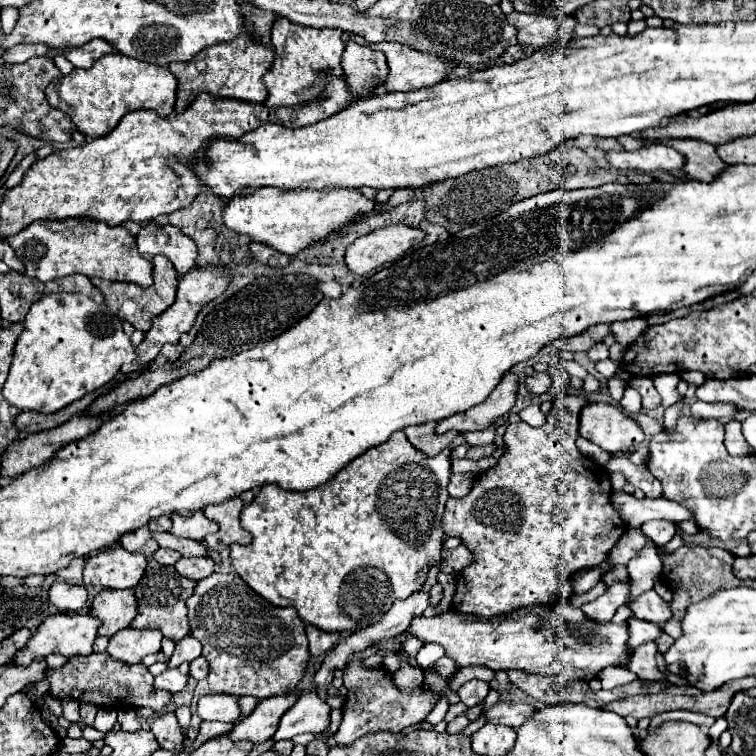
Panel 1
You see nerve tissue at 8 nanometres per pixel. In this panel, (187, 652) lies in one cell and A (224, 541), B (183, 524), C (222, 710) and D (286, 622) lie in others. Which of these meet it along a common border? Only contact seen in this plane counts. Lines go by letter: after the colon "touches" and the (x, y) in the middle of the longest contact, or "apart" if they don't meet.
A: apart
B: apart
C: apart
D: touches (199, 642)

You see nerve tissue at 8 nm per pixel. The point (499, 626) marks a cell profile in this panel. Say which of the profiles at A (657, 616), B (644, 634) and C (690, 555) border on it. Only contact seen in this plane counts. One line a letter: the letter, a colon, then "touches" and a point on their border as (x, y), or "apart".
A: touches (635, 598)
B: touches (627, 634)
C: touches (661, 568)

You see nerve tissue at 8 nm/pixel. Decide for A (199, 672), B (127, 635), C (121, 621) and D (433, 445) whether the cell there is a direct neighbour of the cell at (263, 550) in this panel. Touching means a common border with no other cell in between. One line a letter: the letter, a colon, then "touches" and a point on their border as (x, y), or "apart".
A: apart
B: apart
C: apart
D: touches (421, 451)

